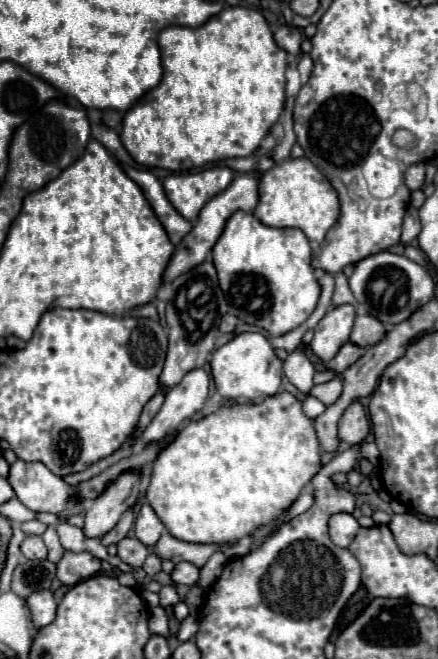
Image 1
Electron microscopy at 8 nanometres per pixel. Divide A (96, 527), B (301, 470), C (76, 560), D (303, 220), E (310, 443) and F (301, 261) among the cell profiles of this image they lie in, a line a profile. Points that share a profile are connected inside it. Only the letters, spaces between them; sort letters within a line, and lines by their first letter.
A
B E
C
D
F

